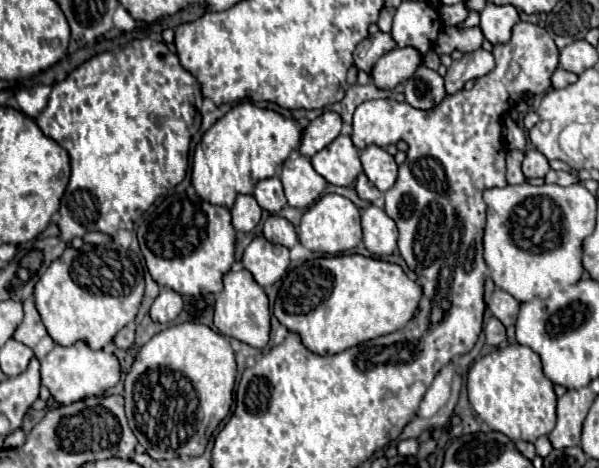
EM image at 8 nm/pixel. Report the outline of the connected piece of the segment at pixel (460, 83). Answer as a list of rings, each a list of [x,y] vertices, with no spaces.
[[[476,50],[474,54],[464,54],[460,60],[454,60],[444,76],[444,86],[446,94],[452,96],[464,88],[468,80],[476,80],[486,76],[490,70],[494,70],[496,62],[492,52],[486,50]]]

